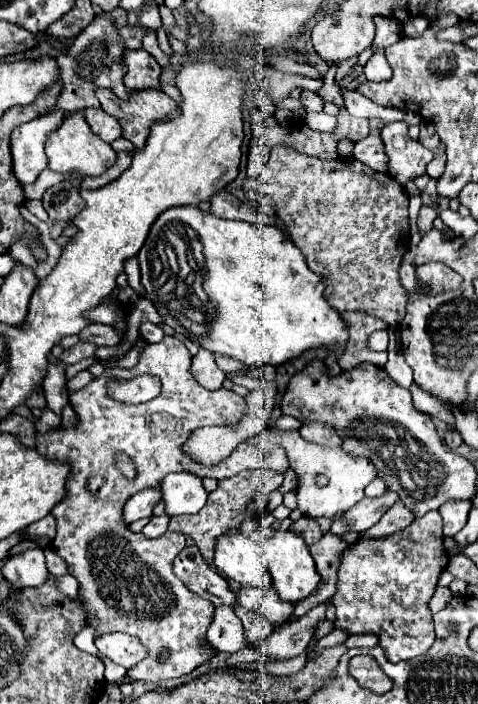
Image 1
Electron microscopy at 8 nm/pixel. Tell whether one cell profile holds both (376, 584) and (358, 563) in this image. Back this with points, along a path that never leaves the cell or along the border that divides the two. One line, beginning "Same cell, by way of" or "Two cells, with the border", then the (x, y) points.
Same cell, by way of (369, 583)

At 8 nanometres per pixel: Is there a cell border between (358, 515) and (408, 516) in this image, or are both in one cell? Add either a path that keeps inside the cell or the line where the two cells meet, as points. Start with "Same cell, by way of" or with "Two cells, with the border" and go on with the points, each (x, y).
Two cells, with the border (365, 533), (371, 526), (377, 524), (385, 515), (385, 512), (393, 507), (393, 504), (400, 501)

